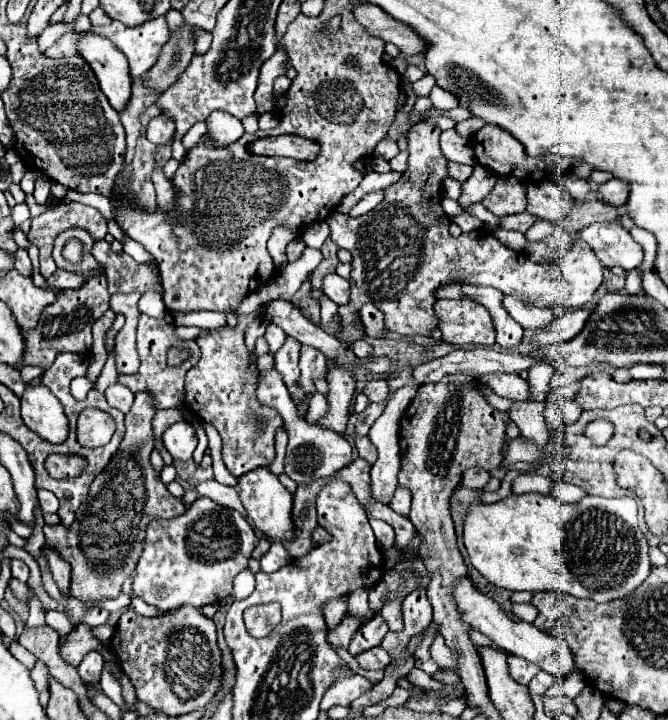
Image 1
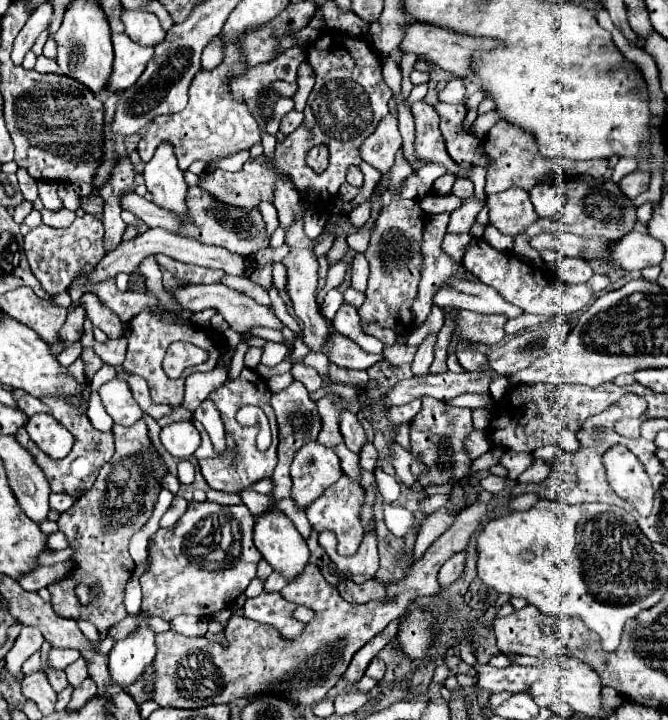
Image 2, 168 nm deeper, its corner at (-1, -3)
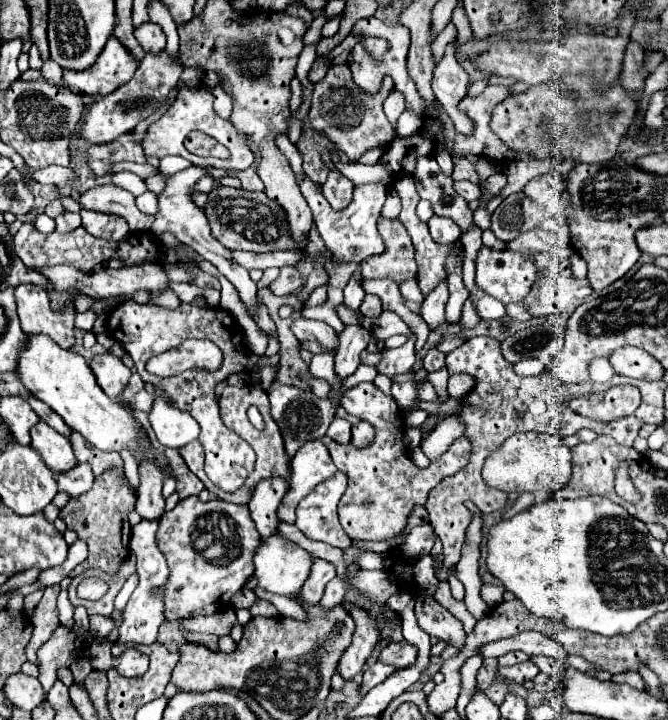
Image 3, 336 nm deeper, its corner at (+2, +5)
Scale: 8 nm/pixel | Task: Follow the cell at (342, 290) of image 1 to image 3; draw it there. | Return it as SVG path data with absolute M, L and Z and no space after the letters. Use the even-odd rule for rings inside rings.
M346 325L346 329L340 333L338 351L334 355L334 371L340 381L356 371L356 367L360 365L360 353L366 349L370 339L370 331L360 325Z

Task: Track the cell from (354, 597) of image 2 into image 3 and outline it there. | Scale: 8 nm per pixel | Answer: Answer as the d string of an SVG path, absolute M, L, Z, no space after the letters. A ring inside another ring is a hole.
M346 604L354 621L356 621L356 631L352 635L350 647L342 653L338 661L338 671L344 681L350 681L354 675L360 673L364 667L366 659L370 657L374 645L378 643L378 623L372 619L364 609Z

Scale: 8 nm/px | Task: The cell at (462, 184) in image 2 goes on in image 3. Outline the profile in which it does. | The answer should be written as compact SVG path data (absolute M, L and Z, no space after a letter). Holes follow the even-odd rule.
M456 181L456 183L454 183L454 189L456 189L456 193L458 193L460 197L464 197L466 201L480 199L480 195L482 195L480 187L474 185L474 183L470 183L470 181Z

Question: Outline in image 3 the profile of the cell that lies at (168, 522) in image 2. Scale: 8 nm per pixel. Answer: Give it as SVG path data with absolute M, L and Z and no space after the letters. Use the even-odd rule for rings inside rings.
M140 521L138 525L132 527L132 533L130 533L130 553L134 553L138 559L136 573L140 577L140 583L124 609L124 621L122 621L120 637L118 637L118 641L124 641L124 643L150 645L152 641L156 641L158 629L166 621L166 617L164 617L164 587L168 583L170 569L166 565L164 555L158 549L158 545L154 543L156 529L158 529L158 521Z

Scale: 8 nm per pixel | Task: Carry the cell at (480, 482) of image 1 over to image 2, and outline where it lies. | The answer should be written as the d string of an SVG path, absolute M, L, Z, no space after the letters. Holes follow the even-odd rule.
M489 475L489 477L481 479L481 487L483 487L485 491L497 495L497 493L501 493L501 491L505 489L505 479L501 479L501 477L497 477L497 475Z

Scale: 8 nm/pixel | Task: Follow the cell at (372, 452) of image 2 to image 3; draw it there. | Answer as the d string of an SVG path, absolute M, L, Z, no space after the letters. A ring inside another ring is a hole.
M360 421L352 427L352 443L356 447L368 447L374 439L374 427L368 421Z

